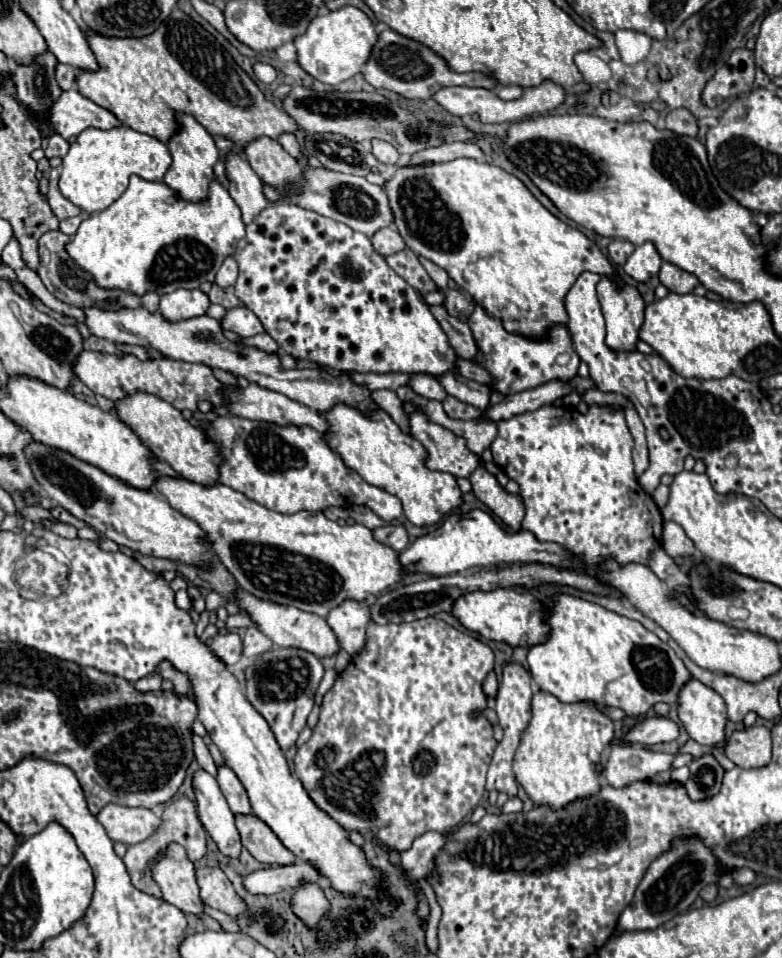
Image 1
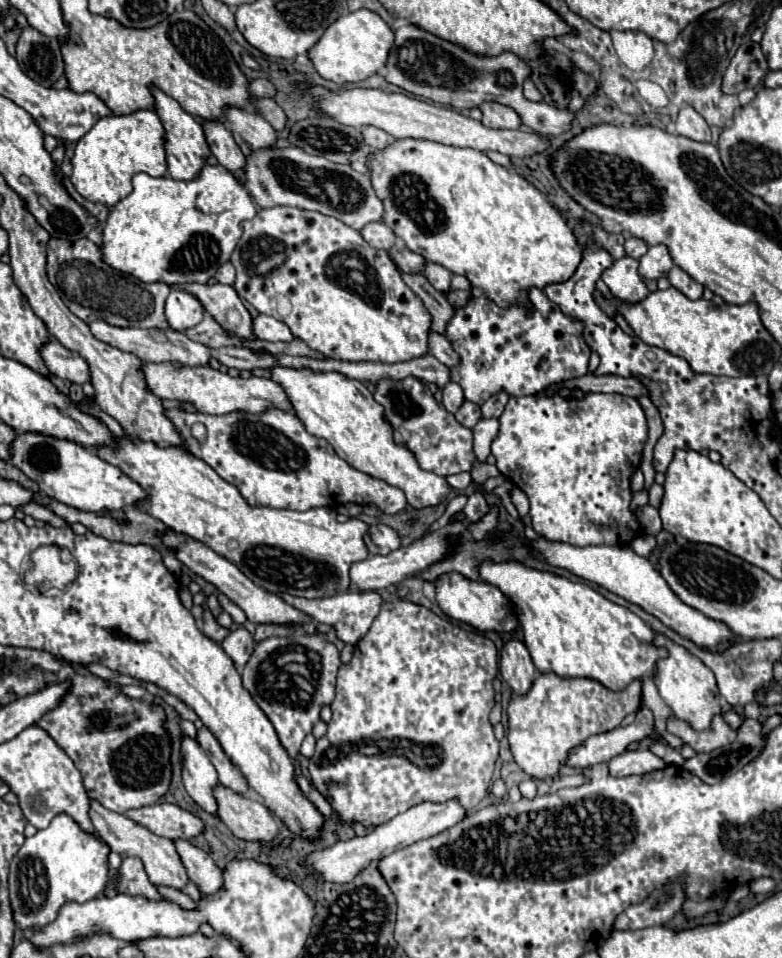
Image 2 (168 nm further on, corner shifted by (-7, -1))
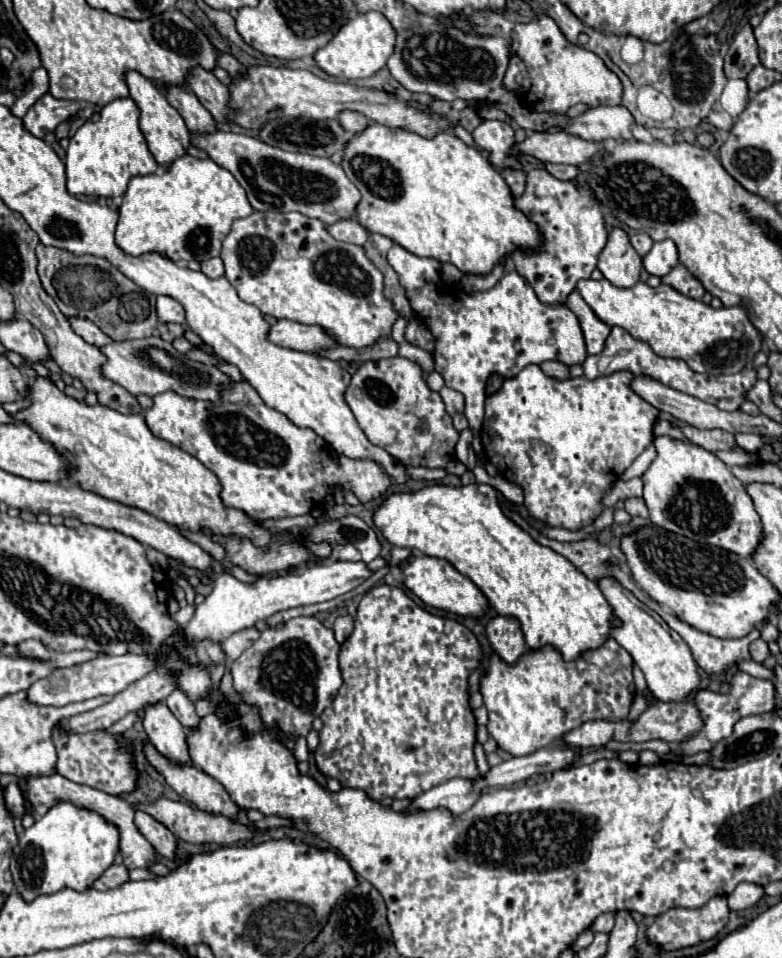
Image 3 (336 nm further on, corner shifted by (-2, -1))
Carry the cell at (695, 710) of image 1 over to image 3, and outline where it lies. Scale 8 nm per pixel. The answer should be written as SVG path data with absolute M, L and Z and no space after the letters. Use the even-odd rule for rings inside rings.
M602 579L598 585L608 603L612 605L616 617L622 621L622 627L612 629L612 637L632 655L636 665L642 669L652 697L668 703L682 703L692 693L696 693L700 689L698 665L682 637L678 637L678 633L674 633L658 613L642 605L630 591L622 589L614 579Z

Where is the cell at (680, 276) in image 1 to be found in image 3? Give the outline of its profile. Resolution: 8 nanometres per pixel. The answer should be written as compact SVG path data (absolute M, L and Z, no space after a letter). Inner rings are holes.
M676 265L668 275L664 275L662 283L674 287L676 291L680 291L682 295L692 297L692 299L702 299L702 295L704 295L704 287L700 285L700 281L694 279L692 273L682 265Z

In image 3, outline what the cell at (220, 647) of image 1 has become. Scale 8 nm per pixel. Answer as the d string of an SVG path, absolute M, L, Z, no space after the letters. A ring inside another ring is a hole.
M250 627L250 629L242 629L242 631L230 635L230 637L228 637L226 641L222 641L220 645L222 645L222 651L226 653L226 657L228 657L230 661L234 661L234 659L238 659L258 637L260 637L260 633L258 633L254 627Z

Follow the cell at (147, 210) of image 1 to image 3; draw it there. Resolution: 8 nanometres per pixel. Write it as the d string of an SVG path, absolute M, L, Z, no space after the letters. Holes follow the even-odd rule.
M184 155L176 159L168 171L130 179L118 207L116 245L132 257L160 253L174 263L202 263L220 255L222 241L230 233L232 221L248 217L252 211L246 191L230 171L218 167L212 159Z

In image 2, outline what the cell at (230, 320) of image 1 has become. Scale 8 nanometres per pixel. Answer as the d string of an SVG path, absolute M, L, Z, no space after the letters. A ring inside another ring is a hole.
M259 315L259 317L255 317L253 319L253 329L255 329L255 335L257 335L257 339L263 339L263 341L293 341L295 337L293 337L293 333L291 333L291 329L283 323L283 321L279 321L279 319L275 319L275 317L269 317L269 315Z

